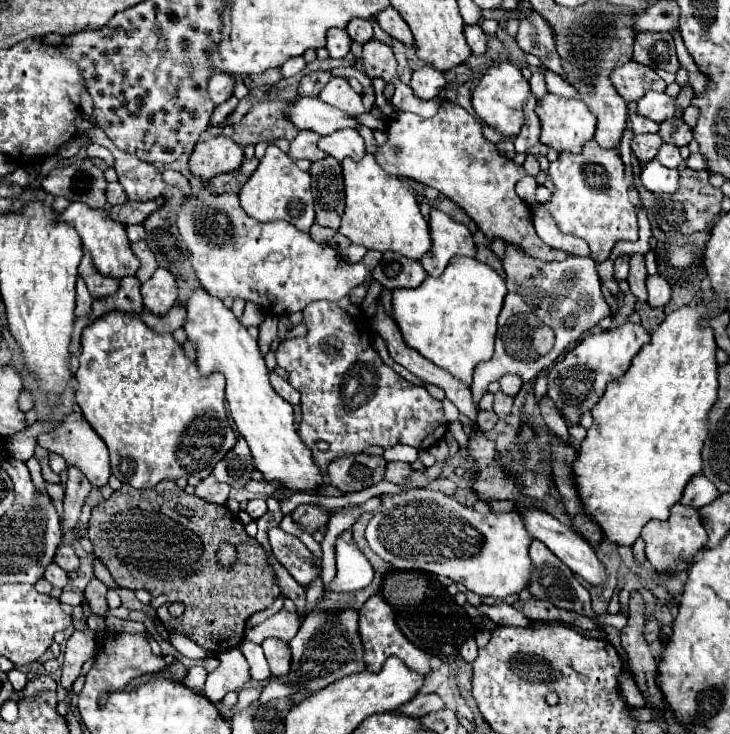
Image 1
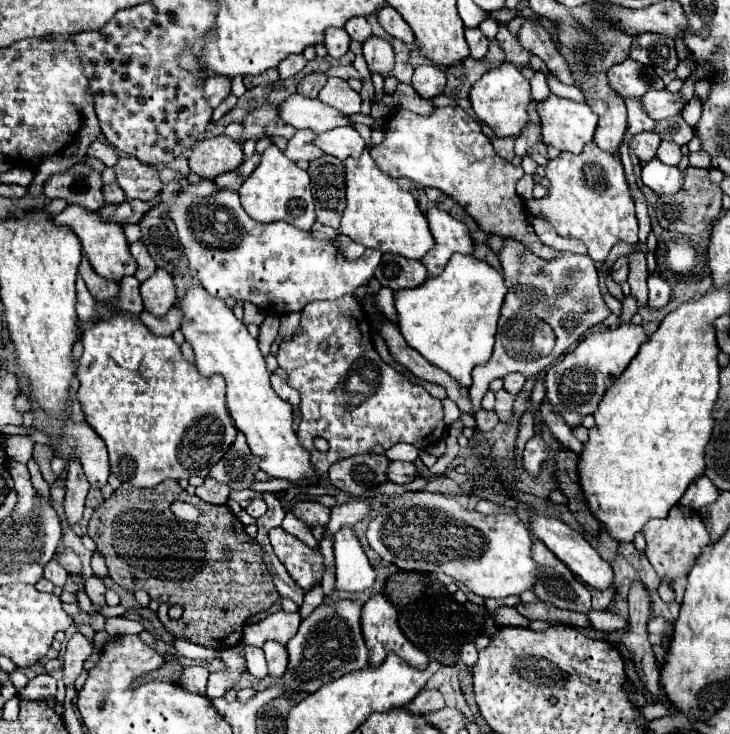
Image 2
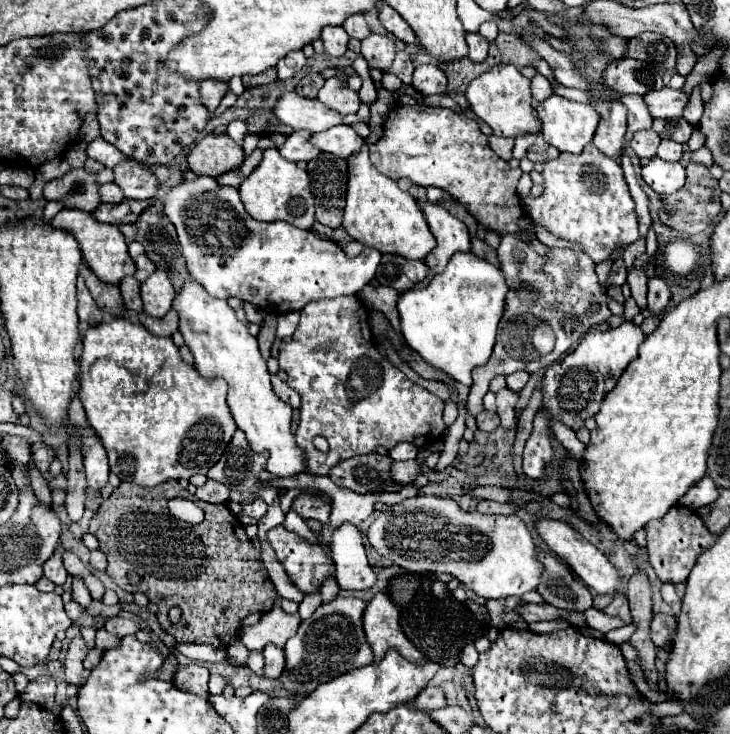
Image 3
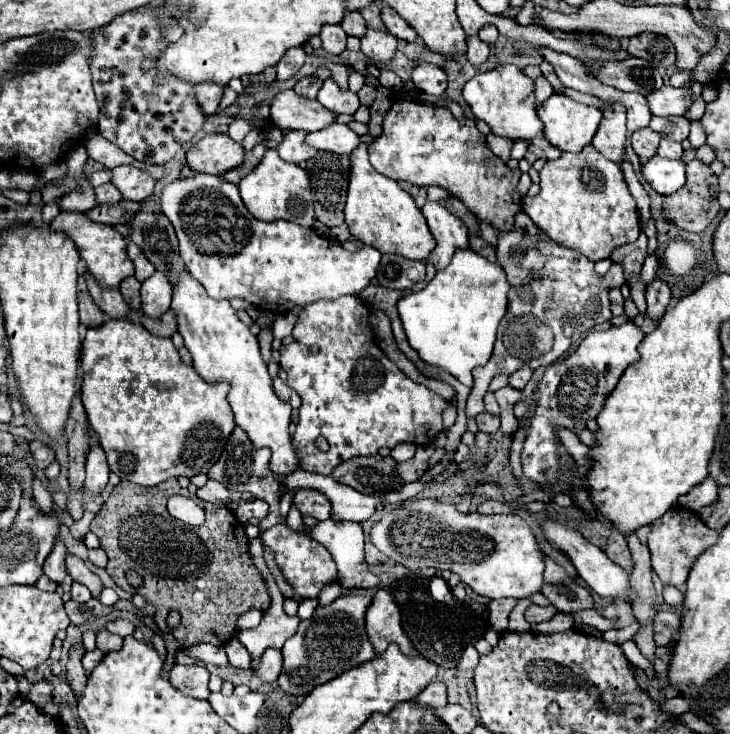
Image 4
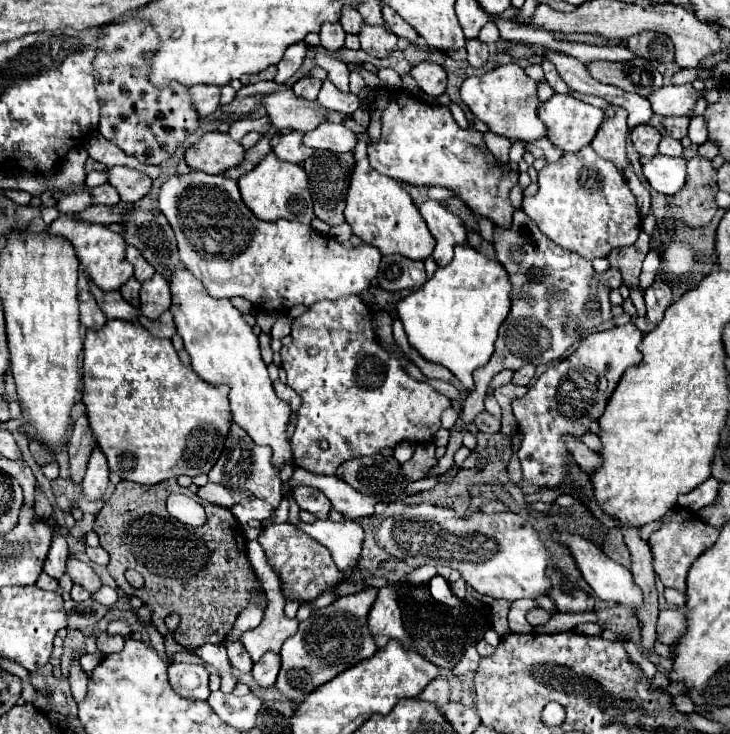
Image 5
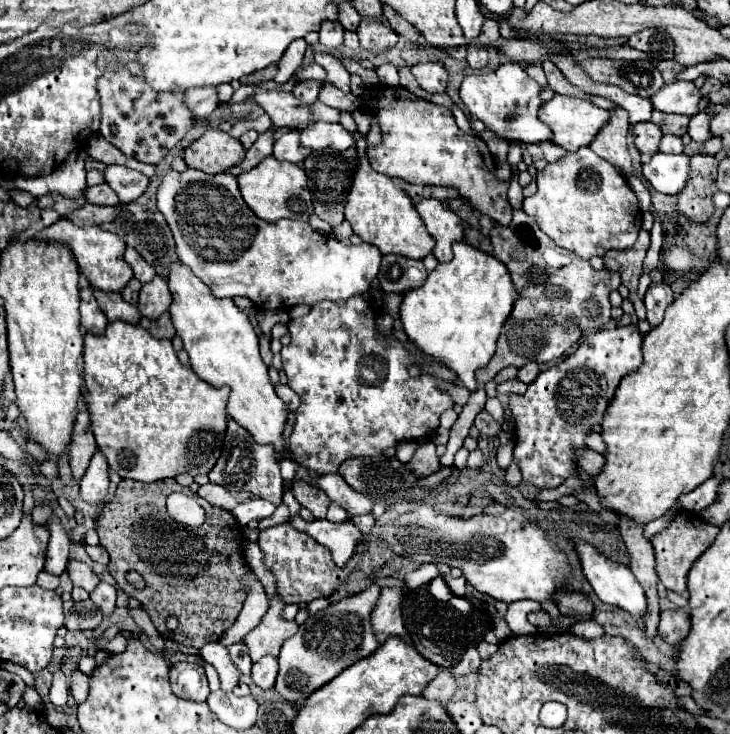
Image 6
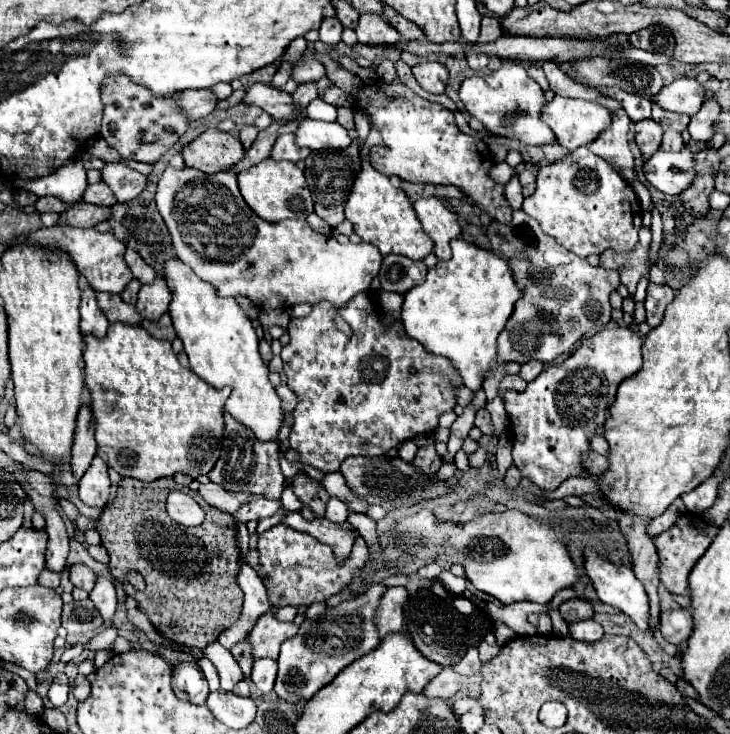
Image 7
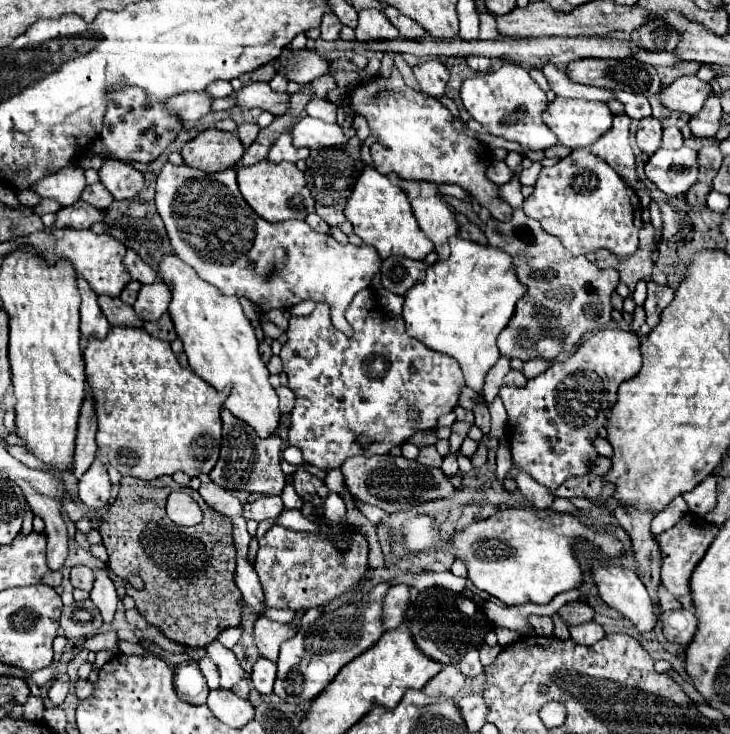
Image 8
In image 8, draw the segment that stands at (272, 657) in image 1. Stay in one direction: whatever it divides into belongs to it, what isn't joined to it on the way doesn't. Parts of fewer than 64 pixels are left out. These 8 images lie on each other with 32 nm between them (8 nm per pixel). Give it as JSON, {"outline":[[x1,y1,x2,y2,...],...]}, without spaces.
{"outline":[[260,658,254,664,254,670,250,674,250,680,254,682,256,690,260,694,272,694,272,686,274,686,274,678,276,678,276,664,270,662,268,658]]}

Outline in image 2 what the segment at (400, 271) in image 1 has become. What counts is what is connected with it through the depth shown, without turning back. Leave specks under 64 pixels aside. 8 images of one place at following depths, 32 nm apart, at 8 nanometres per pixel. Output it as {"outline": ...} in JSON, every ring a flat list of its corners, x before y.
{"outline":[[386,252,382,254,382,262,376,268,374,278,386,288,402,290,420,286,428,278,428,272,424,270,424,264,420,260,410,260,400,254]]}

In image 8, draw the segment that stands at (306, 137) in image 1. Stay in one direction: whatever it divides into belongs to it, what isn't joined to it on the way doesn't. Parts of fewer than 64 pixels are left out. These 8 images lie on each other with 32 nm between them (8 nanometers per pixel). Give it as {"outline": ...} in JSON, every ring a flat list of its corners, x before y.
{"outline":[[282,134,270,148,270,154,268,154,268,160,272,162,282,162,282,160,288,160,288,162,298,162,300,158,306,158,306,148,294,148,292,144,292,134]]}

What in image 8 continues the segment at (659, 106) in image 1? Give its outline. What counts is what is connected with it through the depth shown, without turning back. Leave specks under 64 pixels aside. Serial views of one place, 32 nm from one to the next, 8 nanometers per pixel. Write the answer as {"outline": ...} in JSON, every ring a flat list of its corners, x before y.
{"outline":[[682,76,660,92,660,104,668,110,694,116,702,108,710,92,710,84,700,82,696,76]]}

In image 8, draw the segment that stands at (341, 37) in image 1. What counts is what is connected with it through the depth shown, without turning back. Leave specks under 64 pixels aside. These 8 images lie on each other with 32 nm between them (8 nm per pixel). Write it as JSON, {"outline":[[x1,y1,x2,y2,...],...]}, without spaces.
{"outline":[[326,14,324,18,322,18,322,26,320,26,320,38,322,40,328,40,328,42,332,42,332,40,338,40,338,36,340,36,340,28,342,28,342,24,340,24,340,20,336,18,336,14]]}

